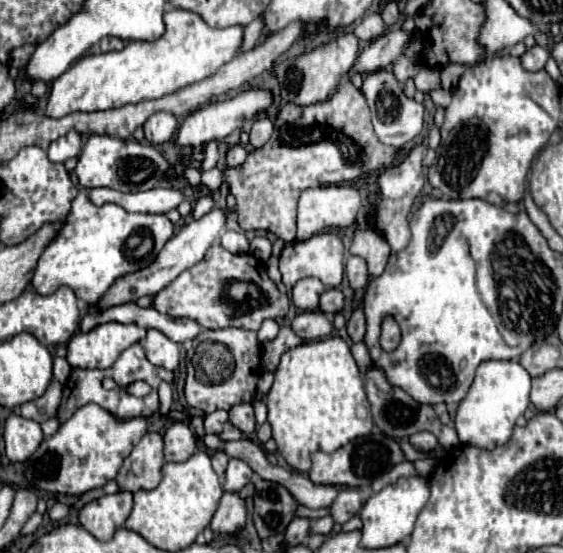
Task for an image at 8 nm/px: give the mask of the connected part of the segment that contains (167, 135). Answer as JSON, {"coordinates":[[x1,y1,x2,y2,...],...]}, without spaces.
{"coordinates":[[159,111,153,117,147,119,147,123,143,125,145,129,145,139,153,145,157,143,167,143,173,139,175,131,177,131,177,119,171,113]]}

